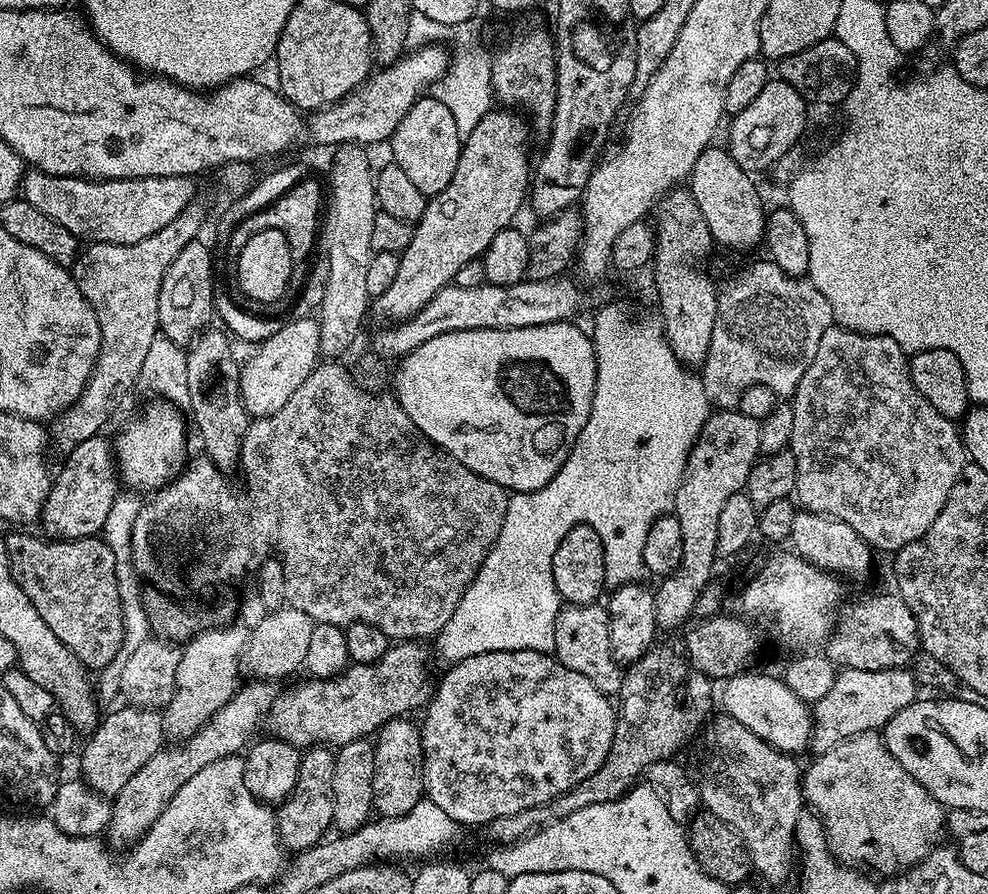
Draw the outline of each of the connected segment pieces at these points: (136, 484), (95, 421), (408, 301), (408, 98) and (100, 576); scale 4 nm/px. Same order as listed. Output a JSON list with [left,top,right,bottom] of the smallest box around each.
[[114,402,188,493],[50,202,204,454],[374,110,530,322],[306,46,450,146],[3,530,125,670]]

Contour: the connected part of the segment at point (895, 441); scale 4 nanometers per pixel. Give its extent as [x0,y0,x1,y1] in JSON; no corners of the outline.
[790,326,966,554]

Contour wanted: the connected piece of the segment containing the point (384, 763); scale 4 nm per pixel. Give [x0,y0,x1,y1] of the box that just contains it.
[373,718,425,818]

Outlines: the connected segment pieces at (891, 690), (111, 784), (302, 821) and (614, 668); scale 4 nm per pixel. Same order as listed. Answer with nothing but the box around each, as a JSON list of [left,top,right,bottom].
[[810,667,918,756],[80,706,165,798],[275,746,335,854],[554,603,623,696]]

